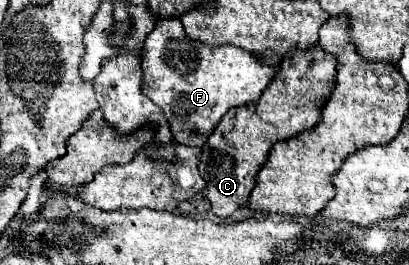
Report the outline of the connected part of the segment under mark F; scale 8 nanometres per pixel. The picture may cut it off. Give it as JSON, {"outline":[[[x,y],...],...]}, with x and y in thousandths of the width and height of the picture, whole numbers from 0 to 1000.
{"outline":[[[391,64],[381,79],[377,117],[357,140],[347,185],[347,351],[367,366],[406,434],[421,509],[445,547],[499,547],[509,532],[518,487],[553,434],[562,404],[587,404],[597,389],[626,389],[641,343],[660,321],[675,245],[655,245],[655,230],[626,230],[601,185],[572,170],[499,170],[469,155],[440,87],[440,64]]]}

